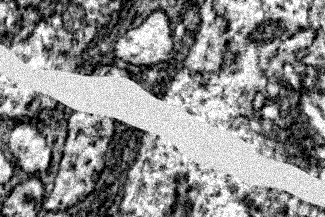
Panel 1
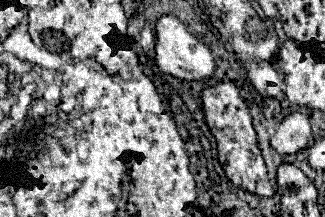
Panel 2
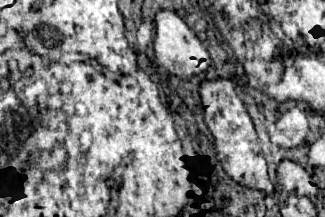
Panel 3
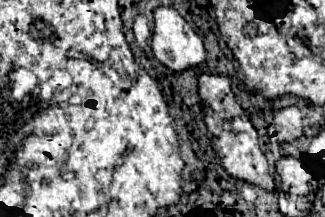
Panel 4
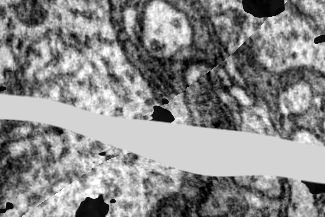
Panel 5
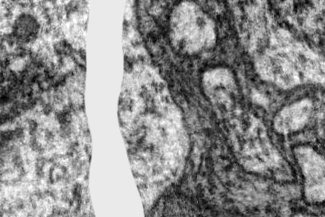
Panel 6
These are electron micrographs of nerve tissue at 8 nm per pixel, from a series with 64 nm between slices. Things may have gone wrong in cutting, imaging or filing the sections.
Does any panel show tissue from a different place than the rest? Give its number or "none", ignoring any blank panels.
none

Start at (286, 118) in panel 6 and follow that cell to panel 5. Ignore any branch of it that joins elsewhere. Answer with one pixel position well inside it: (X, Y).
(295, 100)

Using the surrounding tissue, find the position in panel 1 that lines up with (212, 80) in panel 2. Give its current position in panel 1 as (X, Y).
(120, 60)

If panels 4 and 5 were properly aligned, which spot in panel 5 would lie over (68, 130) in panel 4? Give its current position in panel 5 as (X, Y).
(56, 146)

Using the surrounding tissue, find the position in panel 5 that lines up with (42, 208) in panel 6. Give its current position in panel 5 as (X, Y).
(67, 205)

